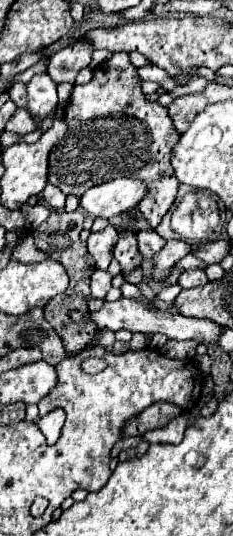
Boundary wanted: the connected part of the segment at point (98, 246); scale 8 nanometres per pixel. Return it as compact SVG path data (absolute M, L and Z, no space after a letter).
M108 226L102 232L92 232L90 234L88 252L92 254L92 258L94 258L94 262L100 270L108 268L116 242L118 242L118 232L114 230L114 226Z

